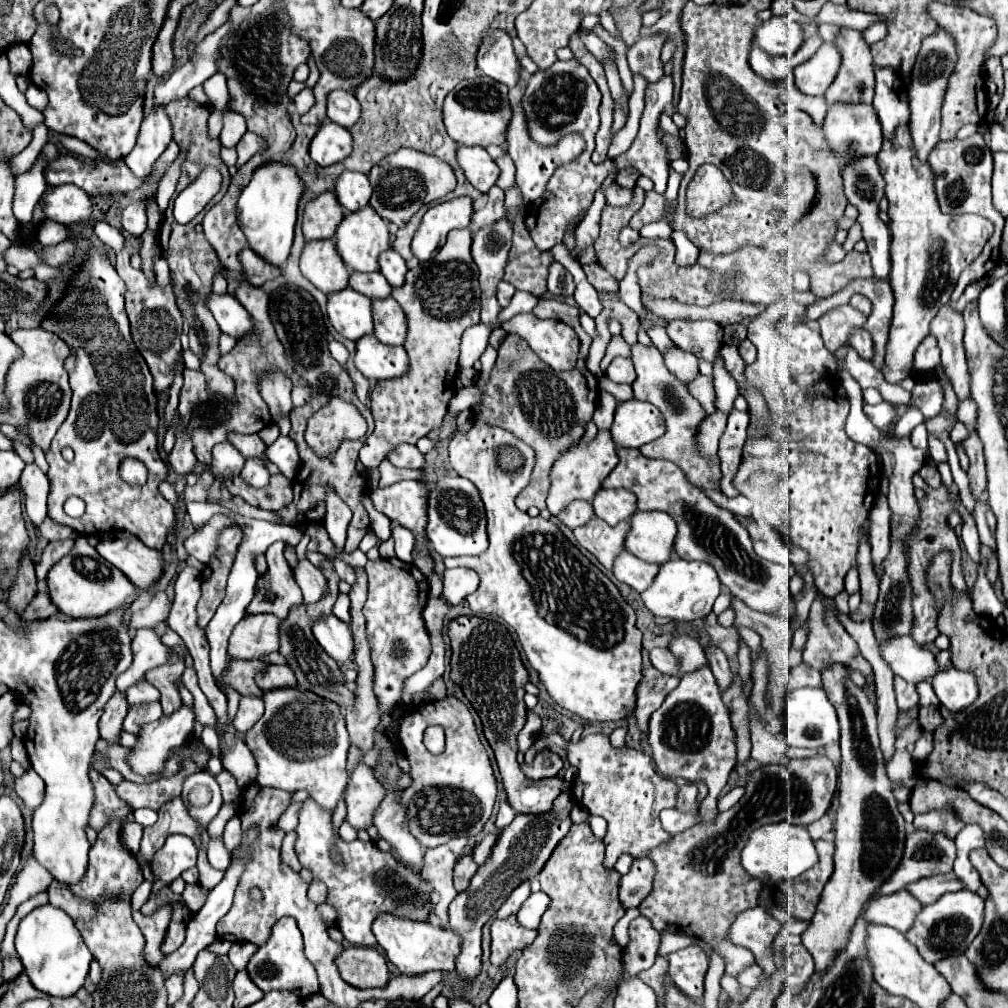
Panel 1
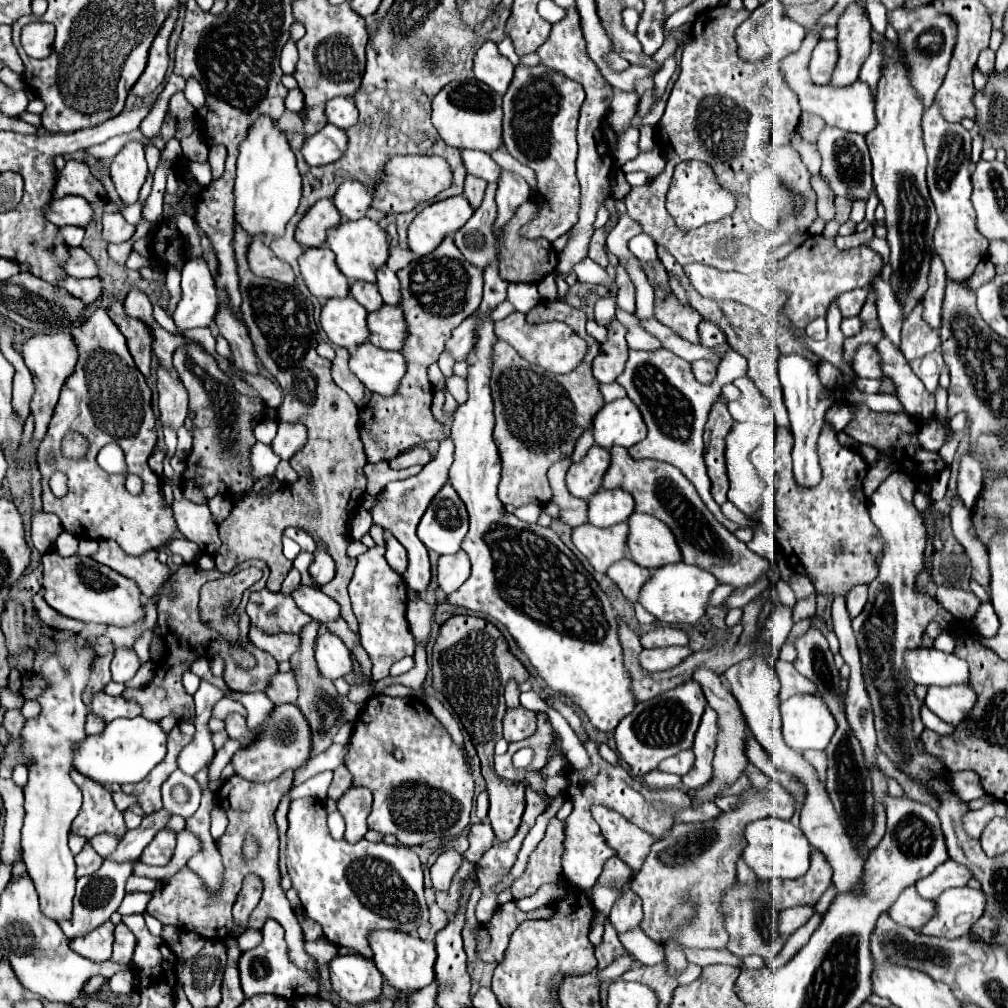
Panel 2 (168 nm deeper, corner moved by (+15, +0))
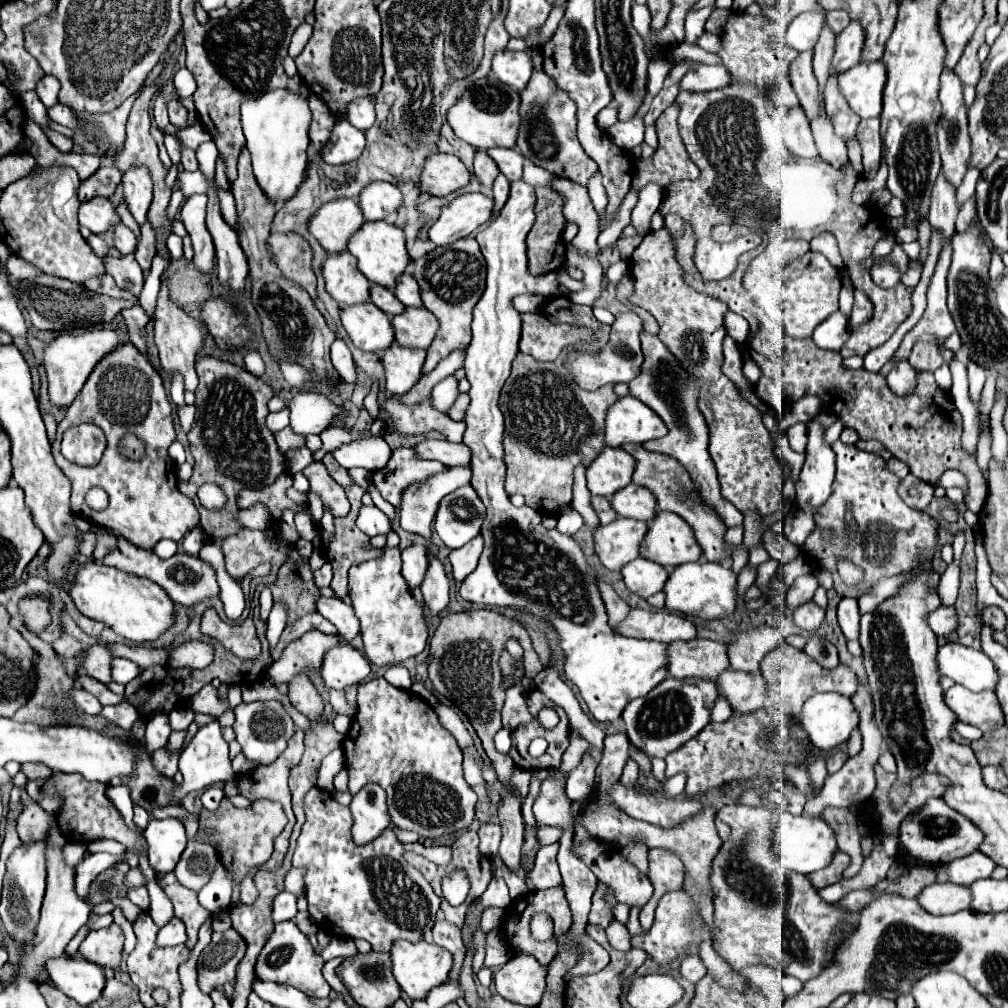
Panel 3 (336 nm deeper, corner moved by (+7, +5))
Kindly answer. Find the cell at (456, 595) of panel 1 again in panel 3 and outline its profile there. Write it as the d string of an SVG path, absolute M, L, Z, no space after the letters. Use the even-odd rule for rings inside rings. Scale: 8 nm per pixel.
M482 535L468 541L468 545L460 547L456 551L450 551L450 563L454 569L456 581L464 581L476 569L480 553L482 553Z

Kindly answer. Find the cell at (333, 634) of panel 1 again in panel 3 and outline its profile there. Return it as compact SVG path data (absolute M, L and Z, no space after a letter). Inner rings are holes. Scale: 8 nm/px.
M342 641L338 647L332 647L320 671L326 687L336 691L346 691L350 685L360 685L370 675L368 659L356 651L350 643Z

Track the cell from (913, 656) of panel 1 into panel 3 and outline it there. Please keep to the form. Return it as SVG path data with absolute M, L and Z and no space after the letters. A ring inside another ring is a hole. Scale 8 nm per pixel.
M946 643L938 649L938 669L940 675L948 675L970 691L994 691L1000 679L994 663L984 651L960 643Z

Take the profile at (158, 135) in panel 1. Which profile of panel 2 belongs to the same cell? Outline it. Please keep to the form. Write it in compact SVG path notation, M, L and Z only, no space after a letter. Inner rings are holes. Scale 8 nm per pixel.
M126 142L110 164L112 182L124 204L134 204L138 200L138 192L148 176L144 150L146 146L142 142Z

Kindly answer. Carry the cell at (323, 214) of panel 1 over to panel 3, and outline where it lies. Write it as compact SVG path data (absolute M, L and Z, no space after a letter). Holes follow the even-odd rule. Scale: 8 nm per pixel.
M336 199L336 201L322 205L318 209L318 213L310 219L310 233L320 241L320 245L328 253L340 253L340 251L346 251L346 245L348 245L352 233L356 233L356 229L360 229L360 225L364 225L364 213L360 213L356 199Z

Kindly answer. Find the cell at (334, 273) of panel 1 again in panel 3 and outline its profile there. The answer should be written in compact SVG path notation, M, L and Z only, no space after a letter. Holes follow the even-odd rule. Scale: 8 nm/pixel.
M344 251L338 255L330 255L324 261L324 281L326 291L342 305L356 305L366 303L370 299L370 281L358 271L356 257Z

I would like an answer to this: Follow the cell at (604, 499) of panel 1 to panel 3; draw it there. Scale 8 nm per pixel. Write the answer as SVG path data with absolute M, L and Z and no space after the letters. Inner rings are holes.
M630 483L624 489L620 489L618 493L614 493L614 497L610 499L610 505L618 515L642 519L642 521L654 519L654 515L658 511L656 499L652 497L652 493L634 483Z

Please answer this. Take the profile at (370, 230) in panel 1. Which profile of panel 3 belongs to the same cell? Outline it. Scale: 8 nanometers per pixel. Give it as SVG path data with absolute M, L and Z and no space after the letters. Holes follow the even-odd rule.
M376 221L376 223L364 223L360 231L350 239L348 251L358 259L358 269L376 285L382 285L386 289L396 287L396 279L404 273L406 265L410 263L406 245L404 245L404 231L398 229L396 225L390 225L386 221Z

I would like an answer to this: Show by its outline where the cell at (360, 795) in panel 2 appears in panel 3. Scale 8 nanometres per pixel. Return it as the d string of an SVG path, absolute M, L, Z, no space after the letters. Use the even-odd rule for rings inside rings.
M378 783L364 785L352 799L350 811L354 817L352 835L356 845L364 845L368 841L374 841L380 837L384 829L392 825L392 819L388 817L388 805L386 805L386 791Z

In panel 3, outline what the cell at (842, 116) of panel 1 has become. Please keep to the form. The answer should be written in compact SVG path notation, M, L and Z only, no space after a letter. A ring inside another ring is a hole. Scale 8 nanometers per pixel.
M884 61L858 63L838 77L842 95L860 117L878 117L882 113L884 81Z

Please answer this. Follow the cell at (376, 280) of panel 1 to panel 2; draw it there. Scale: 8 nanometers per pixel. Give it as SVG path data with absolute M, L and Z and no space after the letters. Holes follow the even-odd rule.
M352 282L350 284L350 296L354 296L368 312L374 312L382 306L378 286L372 282Z

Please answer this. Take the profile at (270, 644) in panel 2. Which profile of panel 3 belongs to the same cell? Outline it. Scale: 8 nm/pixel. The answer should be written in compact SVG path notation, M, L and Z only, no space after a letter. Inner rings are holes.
M310 631L304 637L292 641L282 657L272 663L270 667L270 681L272 683L288 683L292 681L292 677L306 673L306 677L310 675L312 669L320 669L322 661L324 661L324 653L328 649L332 649L334 645L338 645L340 639L320 633L320 631Z

